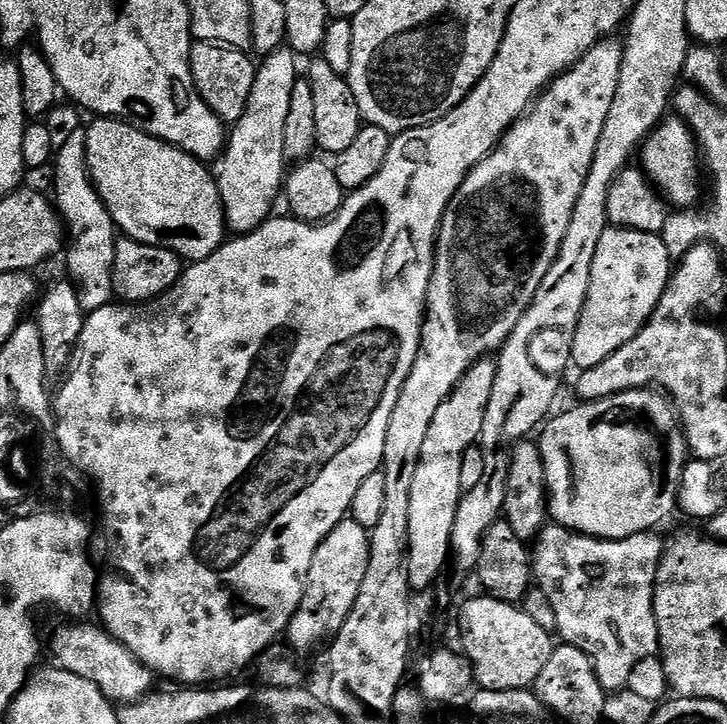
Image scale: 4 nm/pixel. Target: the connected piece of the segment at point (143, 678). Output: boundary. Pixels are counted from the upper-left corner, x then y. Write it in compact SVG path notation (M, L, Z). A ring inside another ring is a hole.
M64 622L52 636L52 656L55 667L69 671L100 688L106 699L116 706L135 704L153 691L154 674L122 642L118 642L103 627L88 622Z

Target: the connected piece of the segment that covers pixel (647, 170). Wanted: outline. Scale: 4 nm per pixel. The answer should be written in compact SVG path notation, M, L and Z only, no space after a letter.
M679 118L661 120L651 134L644 139L638 152L638 164L644 175L652 181L652 187L673 209L688 210L701 203L702 164L698 159L698 145L692 129L683 120Z

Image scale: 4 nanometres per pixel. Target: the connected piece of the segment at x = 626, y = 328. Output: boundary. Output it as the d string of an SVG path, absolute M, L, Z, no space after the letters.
M615 226L605 230L594 254L594 266L590 270L590 290L586 294L582 314L578 318L578 330L574 334L572 364L578 366L577 369L593 368L606 362L606 358L610 358L614 350L626 346L626 342L630 342L630 338L634 338L634 334L642 330L642 326L652 317L666 290L673 267L674 258L666 250L664 240L659 234Z

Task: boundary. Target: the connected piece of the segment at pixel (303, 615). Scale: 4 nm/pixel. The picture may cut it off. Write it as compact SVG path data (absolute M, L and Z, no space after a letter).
M351 518L340 520L338 526L334 526L334 530L326 534L326 538L322 538L318 550L314 550L314 562L310 562L302 602L286 629L286 640L288 636L289 642L292 643L293 653L312 652L320 643L323 645L331 641L336 632L342 630L342 622L346 622L350 610L354 610L354 598L358 598L358 589L362 587L362 581L366 578L366 566L370 566L371 541L369 529L358 526L358 522L354 522Z

